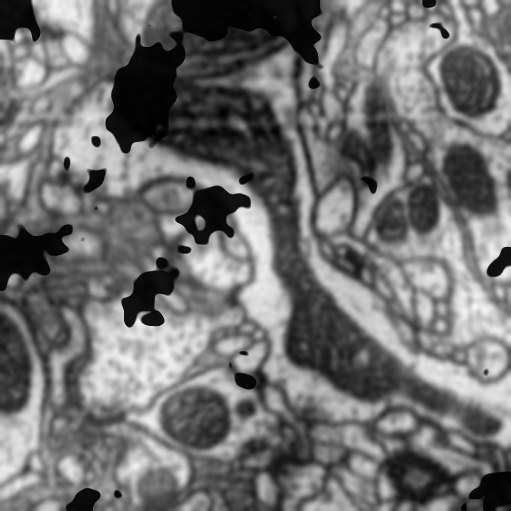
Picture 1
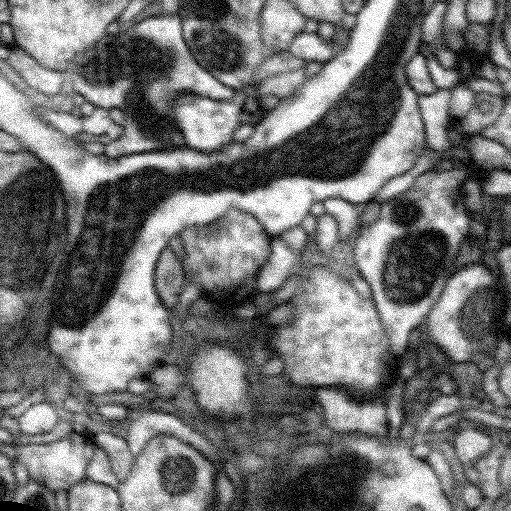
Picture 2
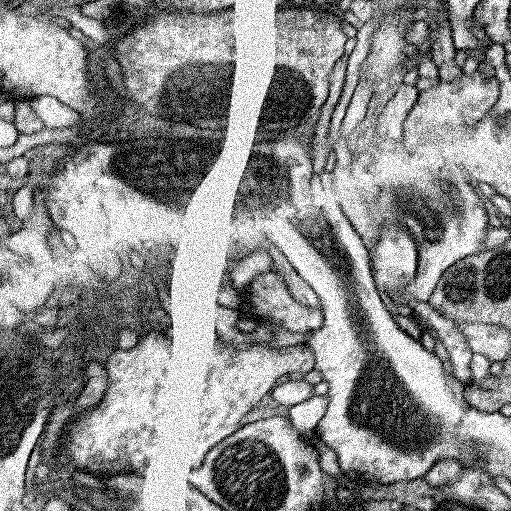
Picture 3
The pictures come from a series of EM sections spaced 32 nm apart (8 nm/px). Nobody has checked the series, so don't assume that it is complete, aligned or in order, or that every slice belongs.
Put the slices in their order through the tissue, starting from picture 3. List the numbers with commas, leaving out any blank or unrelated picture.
3, 1, 2

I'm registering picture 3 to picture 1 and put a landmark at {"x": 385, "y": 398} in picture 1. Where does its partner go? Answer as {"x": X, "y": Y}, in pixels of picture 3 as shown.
{"x": 433, "y": 453}

